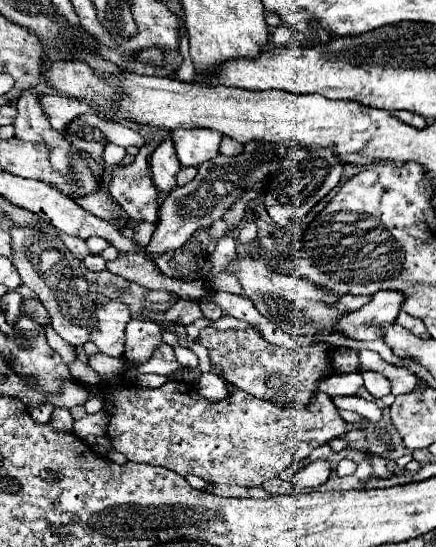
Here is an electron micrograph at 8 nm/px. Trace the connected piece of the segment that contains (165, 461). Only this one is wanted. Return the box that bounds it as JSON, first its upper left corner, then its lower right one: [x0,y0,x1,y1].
[99,380,347,488]

